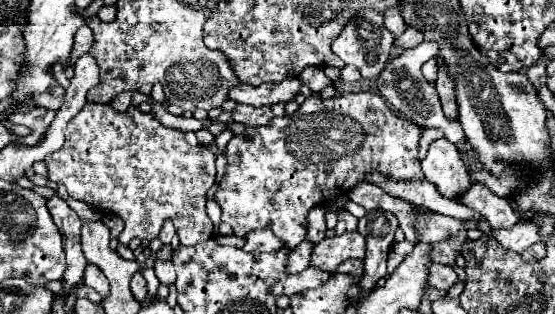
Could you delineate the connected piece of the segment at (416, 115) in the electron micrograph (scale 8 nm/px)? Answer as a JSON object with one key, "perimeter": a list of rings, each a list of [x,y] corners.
{"perimeter":[[[422,42],[418,44],[416,48],[410,48],[410,50],[404,50],[400,56],[392,58],[386,68],[382,70],[382,74],[378,76],[376,84],[378,84],[378,90],[380,90],[380,96],[390,104],[390,108],[394,112],[398,112],[402,118],[418,124],[420,128],[426,126],[426,128],[440,128],[444,130],[446,138],[452,142],[452,144],[458,144],[464,140],[464,130],[458,122],[450,122],[446,120],[444,112],[442,112],[442,106],[440,106],[440,98],[438,98],[438,92],[434,88],[432,82],[428,82],[424,76],[422,76],[422,64],[430,58],[436,58],[438,56],[438,44],[436,42]]]}

